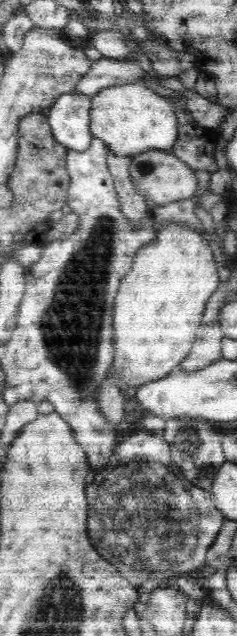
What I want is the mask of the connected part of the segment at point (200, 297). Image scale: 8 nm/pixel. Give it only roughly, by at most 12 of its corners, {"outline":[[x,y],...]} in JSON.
{"outline":[[159,222],[114,300],[122,391],[167,376],[220,282],[186,223]]}

